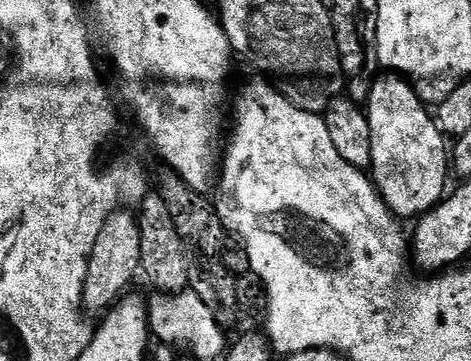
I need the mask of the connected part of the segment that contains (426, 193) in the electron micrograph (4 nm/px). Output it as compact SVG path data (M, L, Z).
M394 72L375 79L365 109L373 140L369 174L387 207L400 220L415 220L434 210L445 197L449 142L432 111L427 111L410 81Z

